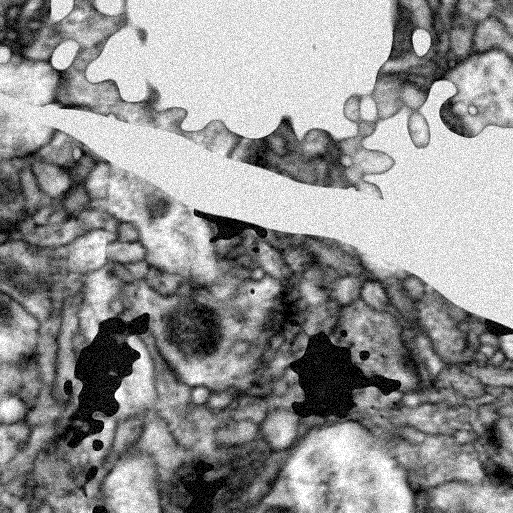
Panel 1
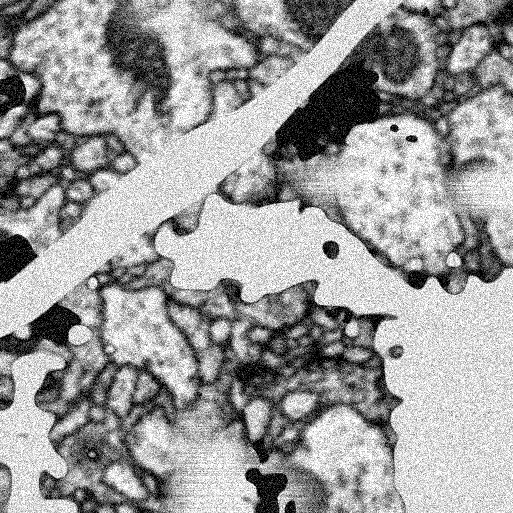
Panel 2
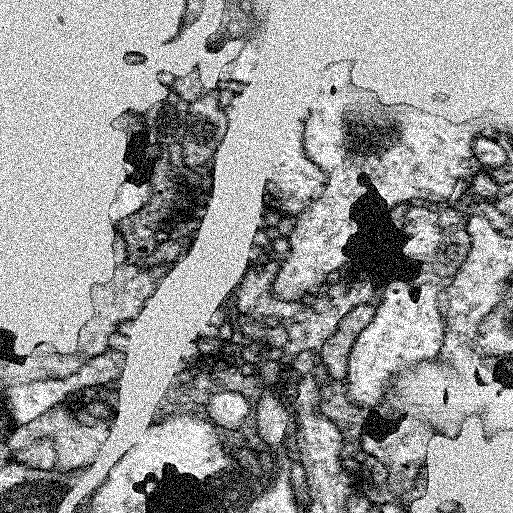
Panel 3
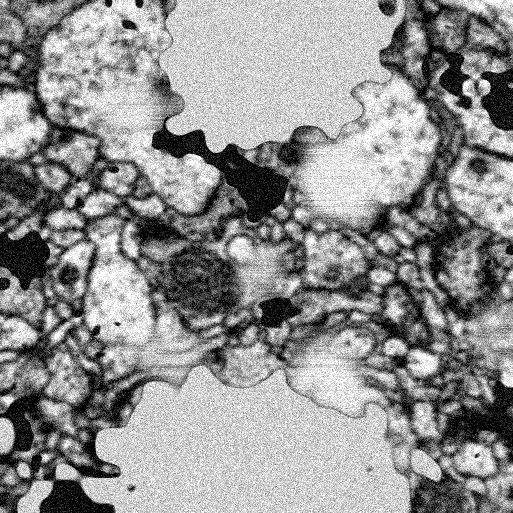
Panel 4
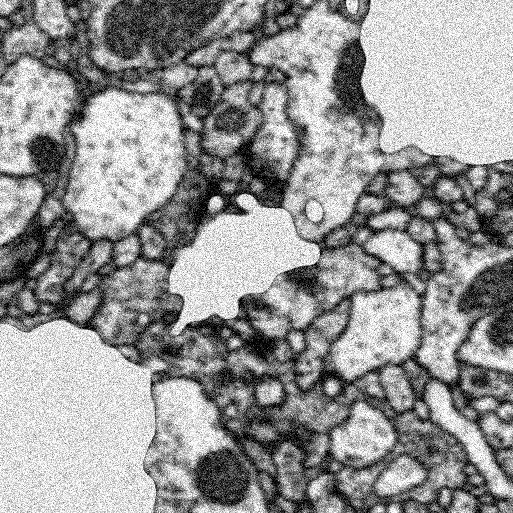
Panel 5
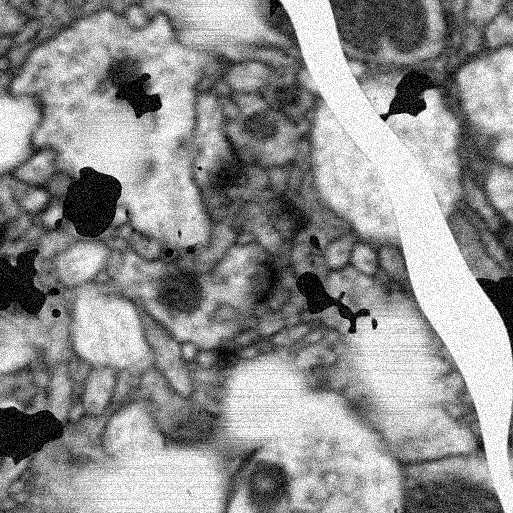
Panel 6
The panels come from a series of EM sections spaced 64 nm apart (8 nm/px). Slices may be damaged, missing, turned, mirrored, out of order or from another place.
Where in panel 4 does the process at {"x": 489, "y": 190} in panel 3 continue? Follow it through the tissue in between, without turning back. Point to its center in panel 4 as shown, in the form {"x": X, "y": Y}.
{"x": 53, "y": 177}

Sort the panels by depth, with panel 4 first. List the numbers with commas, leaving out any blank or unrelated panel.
4, 1, 6, 5, 2, 3

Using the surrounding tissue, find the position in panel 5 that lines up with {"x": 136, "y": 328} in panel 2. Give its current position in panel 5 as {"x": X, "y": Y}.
{"x": 381, "y": 334}

